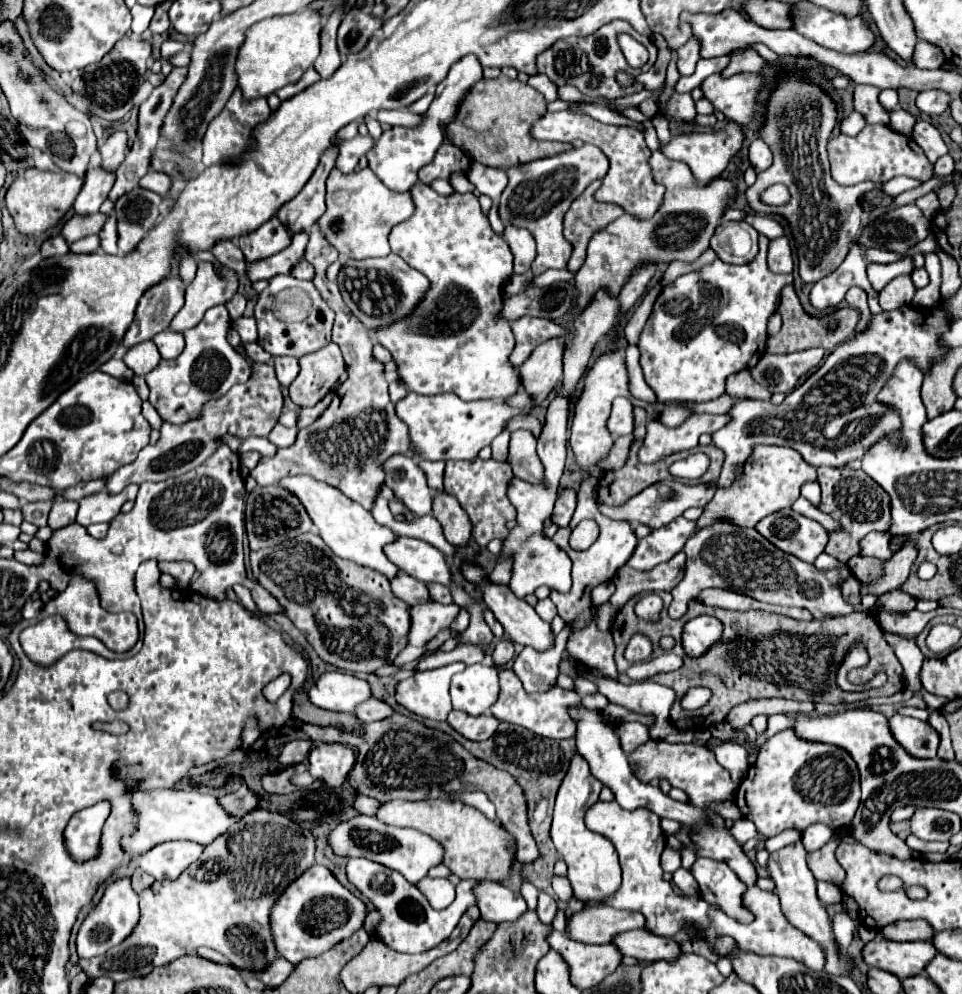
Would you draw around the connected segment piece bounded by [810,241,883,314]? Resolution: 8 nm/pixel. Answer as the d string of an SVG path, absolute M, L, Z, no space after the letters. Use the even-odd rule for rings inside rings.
M858 241L852 243L850 253L846 255L844 263L832 271L828 277L820 279L812 291L810 291L810 303L816 309L824 309L824 307L834 307L840 301L844 301L844 295L850 287L858 285L862 289L866 289L868 297L868 306L873 314L883 312L878 304L878 293L874 289L870 289L870 283L866 279L866 261L862 259L862 245Z

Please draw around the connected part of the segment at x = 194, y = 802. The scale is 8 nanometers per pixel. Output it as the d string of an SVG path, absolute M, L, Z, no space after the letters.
M136 789L132 795L132 809L138 815L136 831L122 837L122 849L130 861L164 841L186 839L186 841L196 841L200 845L208 845L214 837L222 835L232 823L238 821L238 819L230 817L218 805L214 795L200 793L200 791L180 791L180 789L142 791L142 789Z

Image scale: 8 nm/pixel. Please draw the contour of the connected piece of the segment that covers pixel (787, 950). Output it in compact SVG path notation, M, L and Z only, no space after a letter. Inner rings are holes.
M758 887L746 889L742 903L748 911L752 911L756 915L756 919L748 925L742 925L740 921L728 917L726 913L722 913L722 909L718 905L710 905L710 913L712 913L712 921L710 925L704 929L704 939L708 943L716 941L716 937L732 937L736 941L738 949L756 953L756 955L778 955L778 957L790 957L796 959L800 963L804 963L806 967L820 971L824 969L824 949L820 949L820 945L816 945L806 933L800 933L800 929L788 925L788 919L784 917L782 909L780 909L780 899L776 897L774 891L762 891Z

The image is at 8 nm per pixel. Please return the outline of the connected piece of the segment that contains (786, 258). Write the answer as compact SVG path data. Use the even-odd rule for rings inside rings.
M782 236L770 241L767 264L772 273L792 273L794 261L788 237Z

